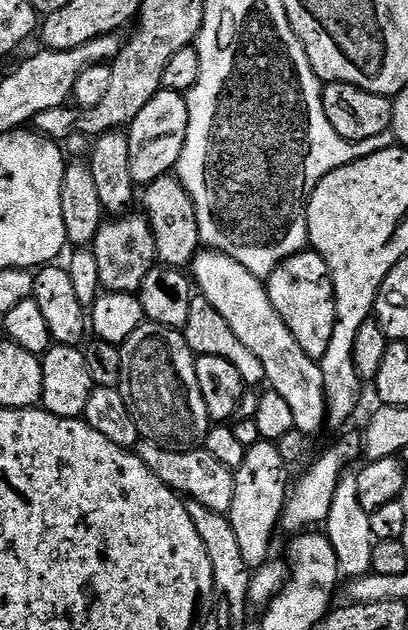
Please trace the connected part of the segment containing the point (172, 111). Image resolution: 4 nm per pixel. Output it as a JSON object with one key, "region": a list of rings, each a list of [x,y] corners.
{"region":[[[161,90],[146,104],[145,110],[133,118],[126,129],[129,142],[129,170],[137,186],[152,184],[157,178],[168,175],[178,165],[181,150],[189,130],[189,110],[182,92]]]}

